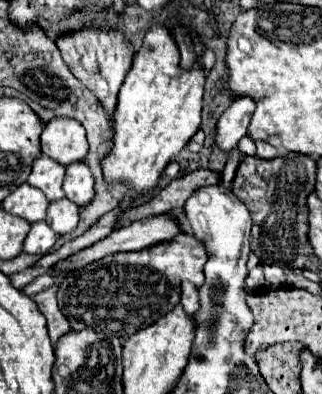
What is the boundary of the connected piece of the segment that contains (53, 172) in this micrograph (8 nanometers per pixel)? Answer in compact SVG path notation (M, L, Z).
M41 154L41 156L33 162L33 170L31 170L27 182L29 182L31 186L43 190L43 194L47 196L47 200L53 202L53 200L59 200L59 198L65 196L65 194L63 194L63 188L61 188L61 184L63 184L63 174L65 174L65 168L63 168L59 162L55 162L55 160L51 160L49 156Z

